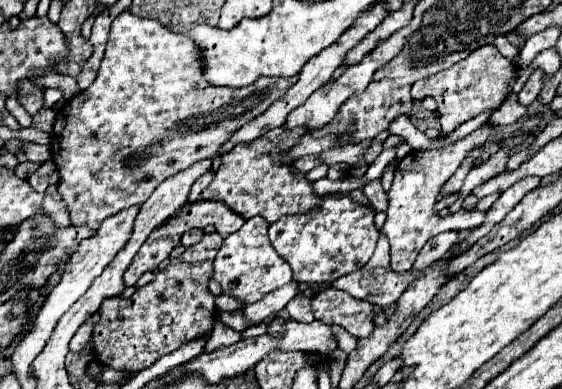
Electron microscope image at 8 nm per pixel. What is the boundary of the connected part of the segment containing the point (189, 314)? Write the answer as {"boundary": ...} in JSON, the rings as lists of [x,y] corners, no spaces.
{"boundary":[[[205,233],[199,243],[187,247],[177,259],[171,259],[171,263],[161,269],[151,283],[139,287],[129,299],[105,299],[97,311],[99,321],[95,323],[91,337],[97,361],[111,369],[135,373],[189,341],[207,341],[217,315],[207,281],[213,273],[213,259],[221,247],[221,241],[223,237],[219,233]]]}

